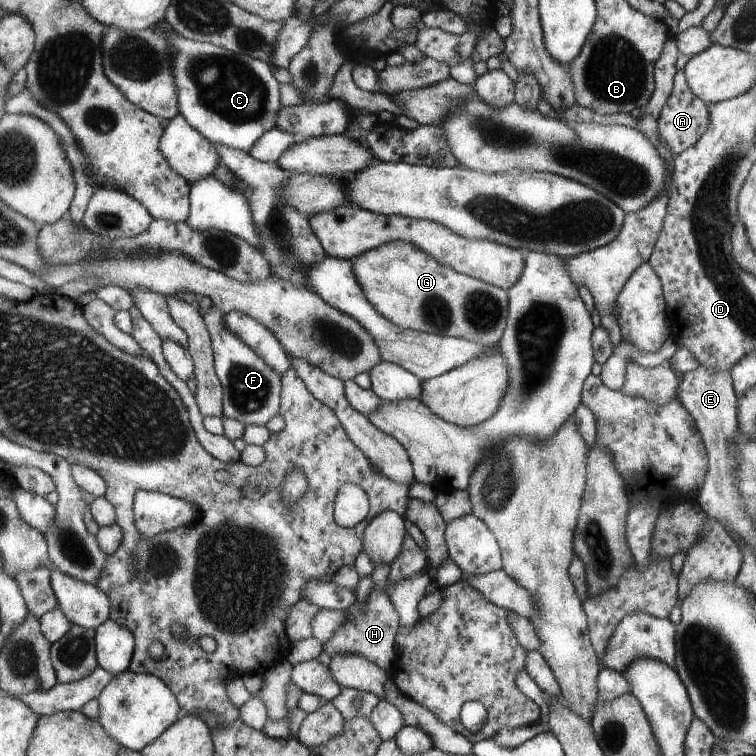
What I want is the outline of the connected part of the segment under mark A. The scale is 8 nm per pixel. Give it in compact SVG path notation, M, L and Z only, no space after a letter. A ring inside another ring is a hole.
M677 69L673 80L673 91L668 97L666 104L661 108L658 124L659 134L664 140L674 156L681 153L689 146L696 145L709 128L709 107L704 100L694 94L691 86L687 82L685 72Z

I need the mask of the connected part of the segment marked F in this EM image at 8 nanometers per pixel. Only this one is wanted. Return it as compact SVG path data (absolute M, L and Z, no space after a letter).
M179 290L174 295L180 300L190 303L205 319L206 326L213 339L213 355L216 359L218 378L224 387L224 409L221 417L231 418L248 425L266 426L281 410L280 391L282 388L280 375L246 342L234 334L225 325L225 314L218 307L210 306L202 310L200 297L192 291Z

